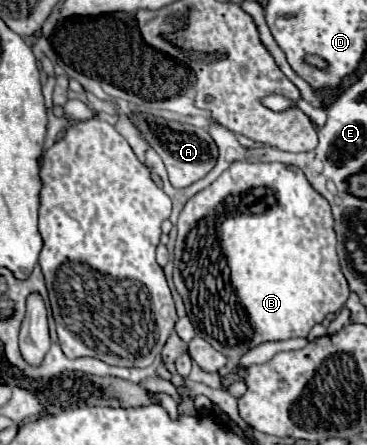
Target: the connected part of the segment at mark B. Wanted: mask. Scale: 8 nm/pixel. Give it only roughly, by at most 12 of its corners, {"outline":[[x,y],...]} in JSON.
{"outline":[[233,162],[179,214],[173,282],[233,362],[349,286],[297,166]]}

